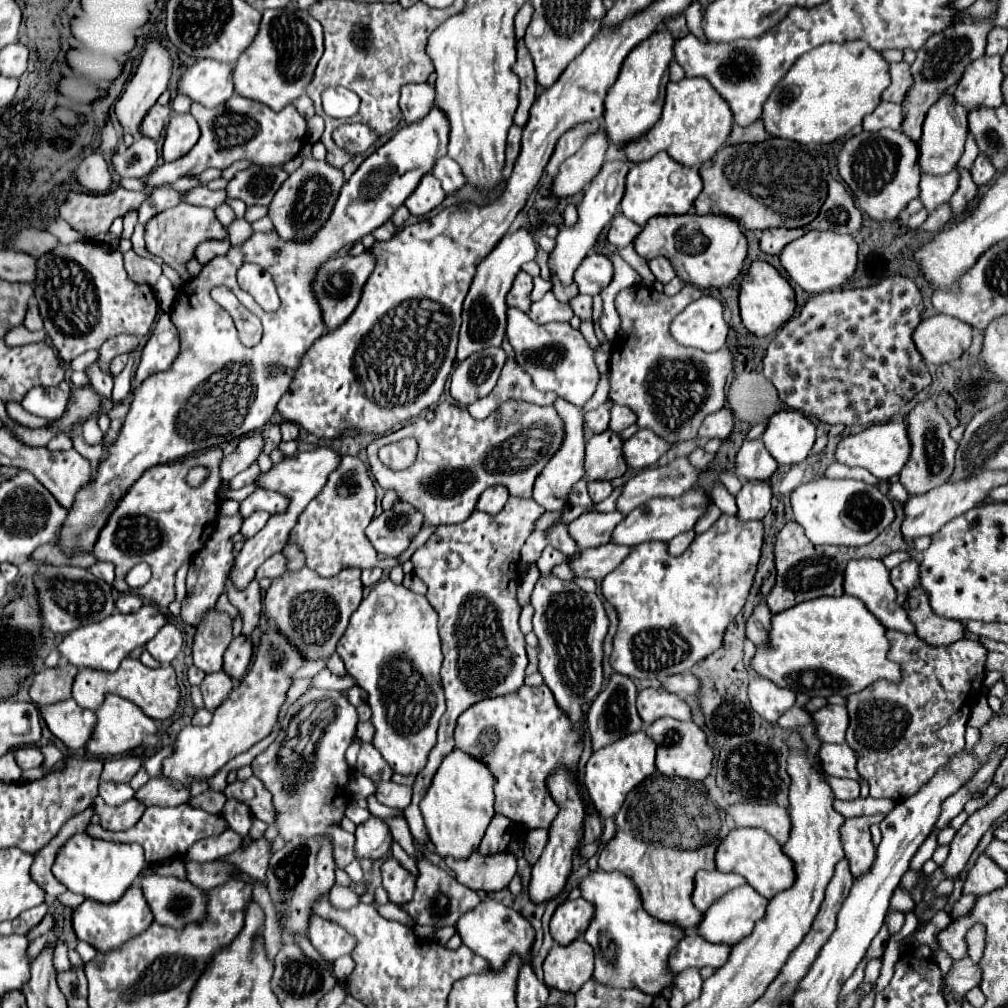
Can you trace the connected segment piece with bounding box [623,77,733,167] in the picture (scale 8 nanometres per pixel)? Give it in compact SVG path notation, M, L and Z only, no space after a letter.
M685 77L677 83L669 83L661 121L657 121L657 125L653 125L653 129L649 129L637 141L623 145L625 159L629 163L639 163L641 159L651 159L659 151L667 151L669 157L677 163L687 167L699 167L701 163L709 161L709 157L713 157L713 153L727 141L731 127L733 113L727 101L723 101L719 93L709 85L709 81L701 77Z

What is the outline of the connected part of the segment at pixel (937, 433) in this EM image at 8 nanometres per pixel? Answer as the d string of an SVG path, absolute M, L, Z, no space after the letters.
M927 399L917 403L905 417L909 441L911 441L911 455L901 471L901 483L907 487L909 493L925 493L937 485L947 483L949 473L953 473L953 459L957 451L957 441L951 439L949 421L937 409L937 403Z

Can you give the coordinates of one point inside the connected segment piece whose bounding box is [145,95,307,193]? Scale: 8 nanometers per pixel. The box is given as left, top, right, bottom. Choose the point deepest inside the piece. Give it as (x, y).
(240, 129)

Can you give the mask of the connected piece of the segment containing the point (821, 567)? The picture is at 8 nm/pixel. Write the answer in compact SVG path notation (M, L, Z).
M893 501L895 507L895 521L885 529L875 541L863 545L863 547L841 547L841 545L813 545L801 525L795 521L787 521L785 527L779 531L775 541L775 569L777 569L777 581L773 589L769 591L769 597L765 599L771 613L785 611L801 601L833 595L843 595L843 573L851 559L883 559L885 555L893 551L905 551L905 543L901 541L901 521L903 521L903 505L899 501Z

